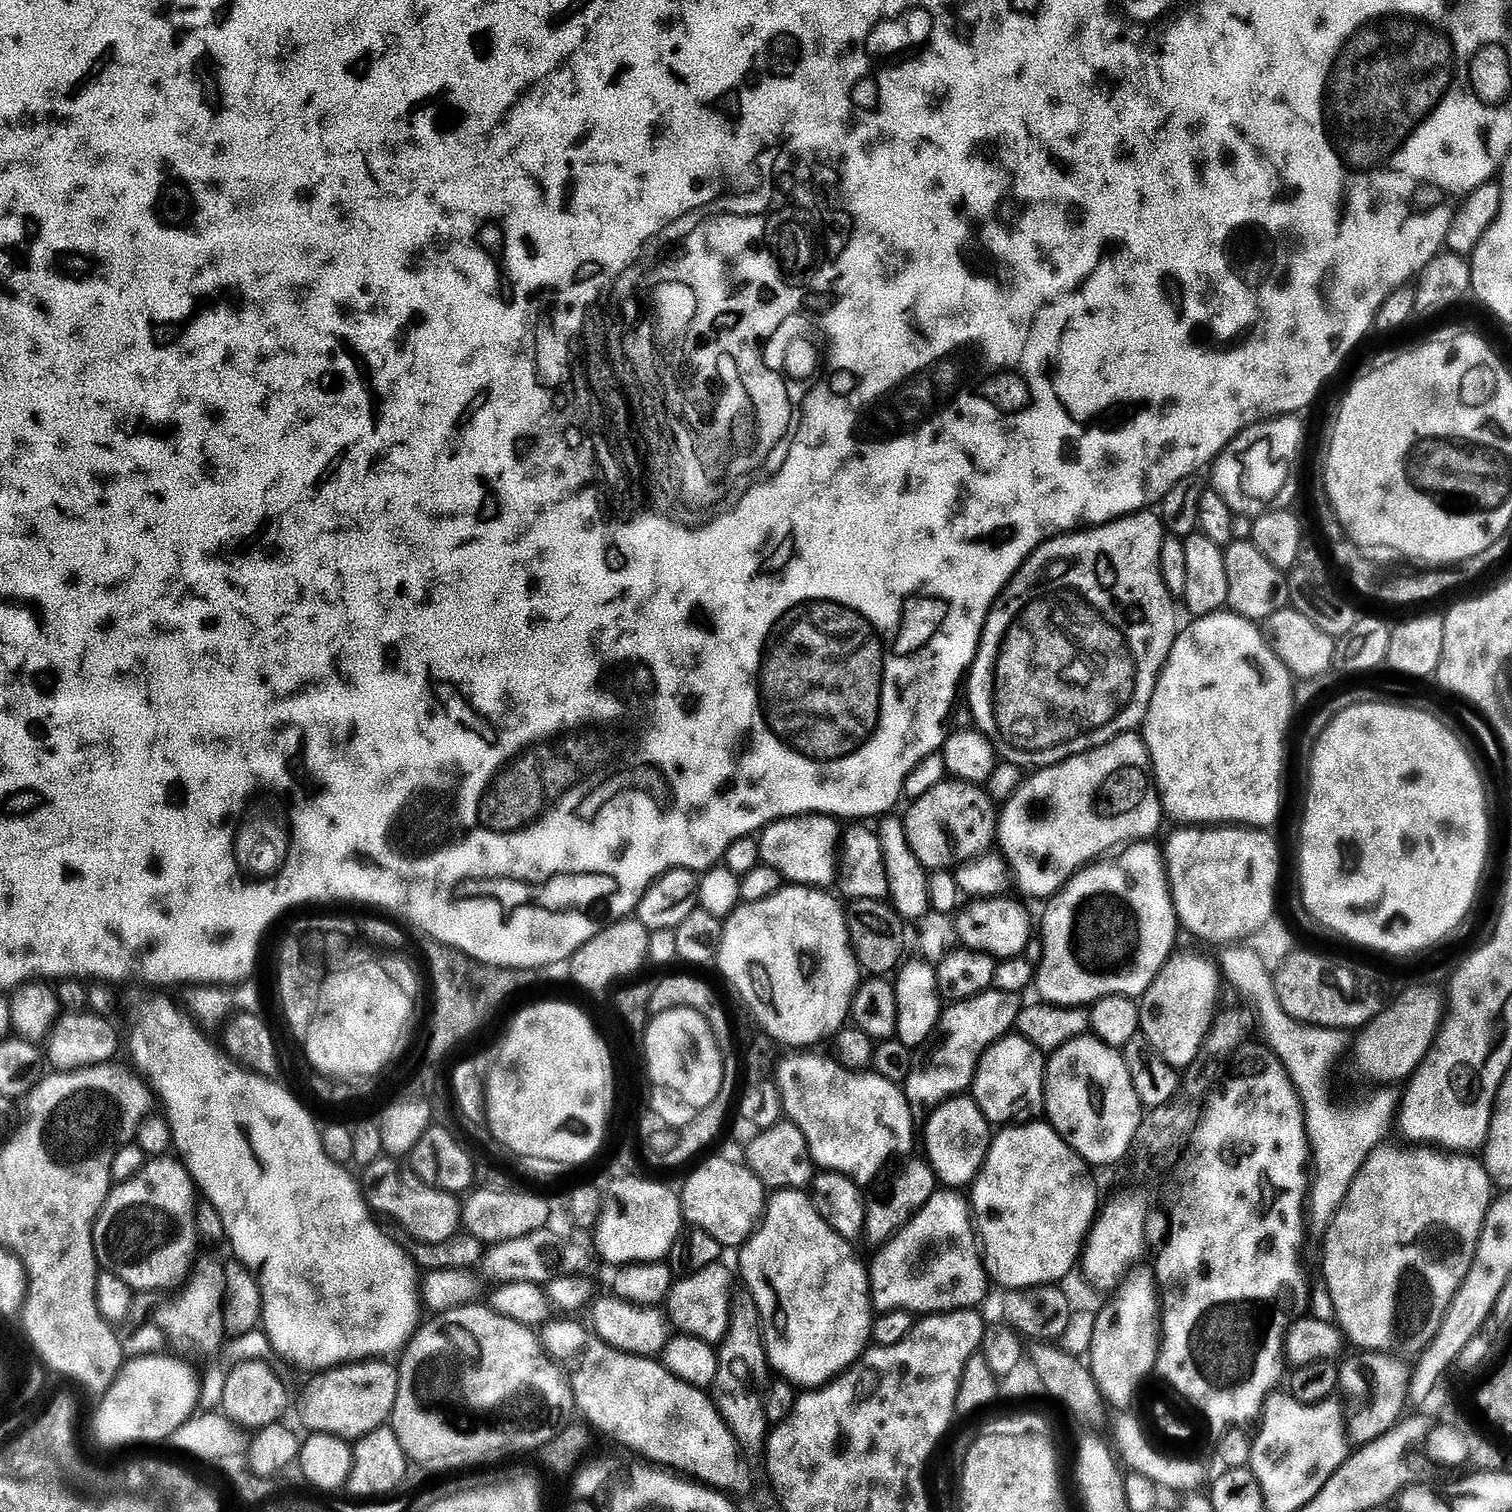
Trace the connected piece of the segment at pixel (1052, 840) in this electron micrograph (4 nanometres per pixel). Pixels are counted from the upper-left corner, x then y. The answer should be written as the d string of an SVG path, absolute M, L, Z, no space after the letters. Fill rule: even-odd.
M1135 731L1123 732L1120 736L1115 736L1113 740L1106 742L1102 746L1091 748L1089 752L1072 756L1069 760L1053 763L1050 768L1033 771L1029 776L1032 777L1029 780L1027 777L1009 800L1003 801L1002 811L998 816L998 848L1004 859L1008 861L1008 867L1012 870L1015 887L1017 889L1020 887L1026 895L1033 896L1034 899L1041 900L1041 902L1055 896L1081 868L1099 861L1105 854L1111 853L1121 846L1127 846L1133 842L1144 842L1152 838L1152 835L1160 828L1160 820L1165 819L1164 806L1160 803L1160 794L1157 792L1154 783L1152 758L1149 756L1148 748L1144 744L1143 735L1137 734Z

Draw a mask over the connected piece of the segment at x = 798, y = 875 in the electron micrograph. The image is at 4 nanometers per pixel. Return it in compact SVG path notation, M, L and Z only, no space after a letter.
M805 814L801 817L790 816L787 820L773 820L759 833L760 859L774 870L778 870L785 881L793 885L827 889L827 884L835 885L838 880L838 853L842 848L842 828L836 824L839 823L833 817L823 814Z

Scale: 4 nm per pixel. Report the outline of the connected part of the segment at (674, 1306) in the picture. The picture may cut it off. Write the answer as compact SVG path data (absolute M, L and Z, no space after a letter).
M723 1263L711 1264L702 1270L685 1275L685 1280L677 1279L668 1293L666 1316L677 1333L693 1336L702 1342L716 1346L728 1333L728 1323L732 1317L732 1272Z

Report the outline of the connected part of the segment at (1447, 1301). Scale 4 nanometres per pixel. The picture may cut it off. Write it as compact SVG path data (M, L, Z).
M1381 1146L1368 1155L1367 1162L1362 1165L1350 1186L1348 1197L1337 1209L1331 1223L1327 1225L1328 1233L1324 1236L1324 1280L1328 1283L1324 1284L1330 1298L1333 1299L1336 1311L1335 1323L1351 1343L1353 1340L1358 1347L1365 1348L1362 1350L1368 1354L1387 1353L1395 1346L1396 1340L1402 1339L1403 1336L1408 1340L1414 1339L1415 1336L1425 1336L1425 1338L1435 1336L1437 1328L1440 1327L1448 1312L1448 1307L1451 1306L1453 1298L1467 1278L1467 1272L1471 1268L1471 1262L1479 1244L1479 1236L1482 1234L1484 1219L1494 1201L1492 1177L1488 1175L1479 1159L1468 1154L1453 1154L1451 1151L1441 1150L1436 1146L1406 1147L1410 1148Z

